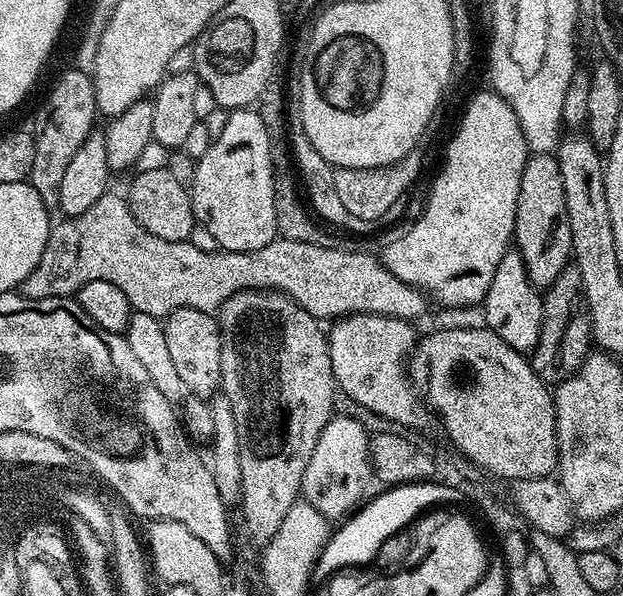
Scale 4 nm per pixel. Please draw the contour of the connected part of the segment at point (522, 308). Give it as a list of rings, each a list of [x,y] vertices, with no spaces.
[[[515,248],[503,252],[503,260],[499,260],[499,268],[495,268],[495,276],[491,276],[491,288],[487,288],[483,309],[485,309],[484,325],[492,330],[503,344],[511,344],[520,354],[528,355],[537,346],[541,331],[543,308],[542,295],[531,284],[527,270],[523,264],[521,253]]]

